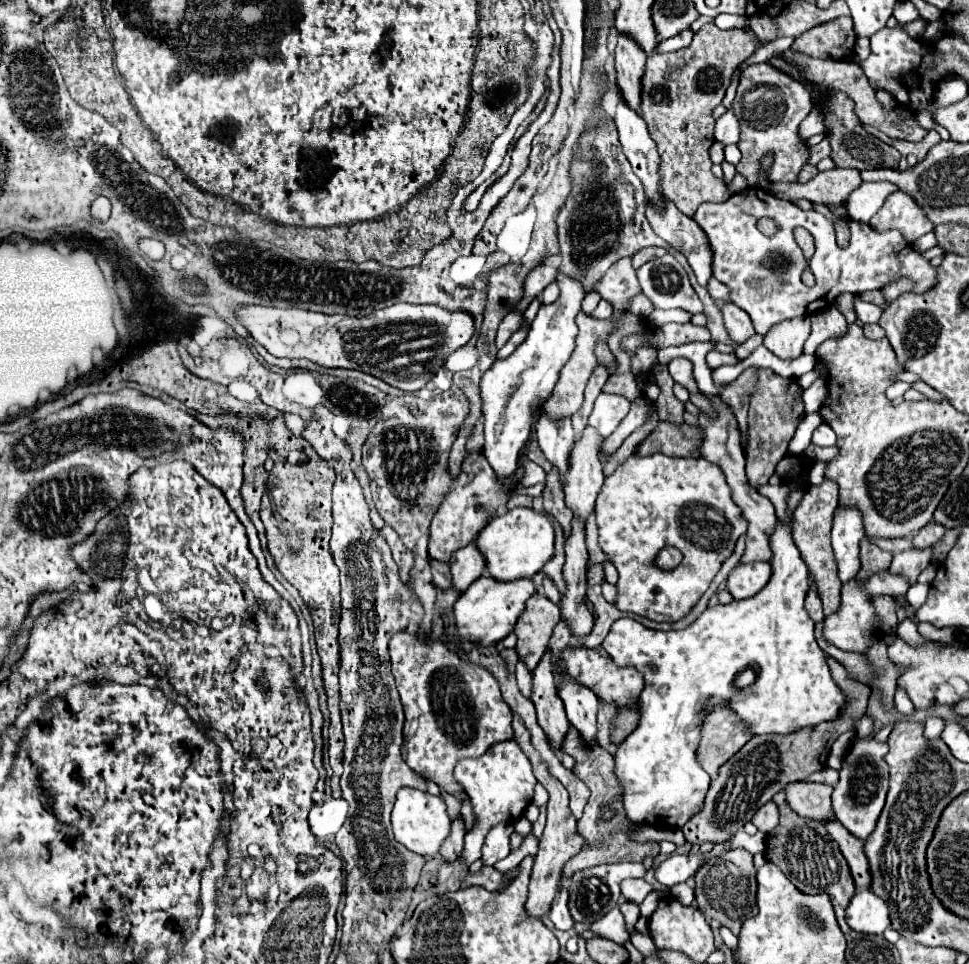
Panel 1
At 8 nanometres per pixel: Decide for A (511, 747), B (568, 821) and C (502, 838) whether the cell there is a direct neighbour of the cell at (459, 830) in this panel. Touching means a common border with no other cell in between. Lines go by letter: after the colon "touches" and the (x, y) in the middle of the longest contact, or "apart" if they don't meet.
A: touches (463, 845)
B: apart
C: apart

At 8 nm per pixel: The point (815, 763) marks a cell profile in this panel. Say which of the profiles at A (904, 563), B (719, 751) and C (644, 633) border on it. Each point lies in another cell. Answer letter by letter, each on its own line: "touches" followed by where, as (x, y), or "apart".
A: apart
B: touches (732, 757)
C: touches (822, 721)

